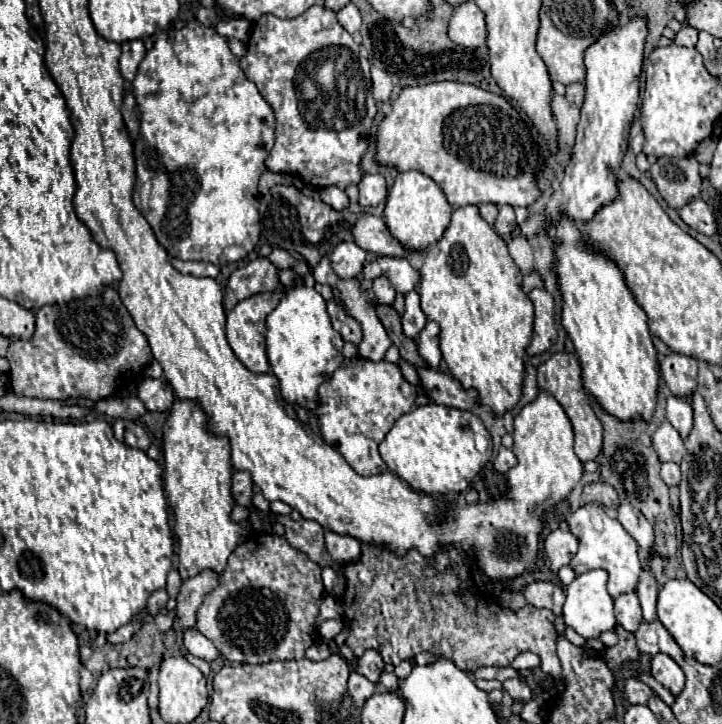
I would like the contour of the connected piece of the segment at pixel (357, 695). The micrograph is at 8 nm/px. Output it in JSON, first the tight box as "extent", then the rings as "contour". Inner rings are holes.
{"extent":[347,672,375,706],"contour":[[[351,672],[347,690],[349,690],[349,694],[357,706],[363,706],[363,702],[375,694],[375,686],[365,676],[361,676],[357,672]]]}

